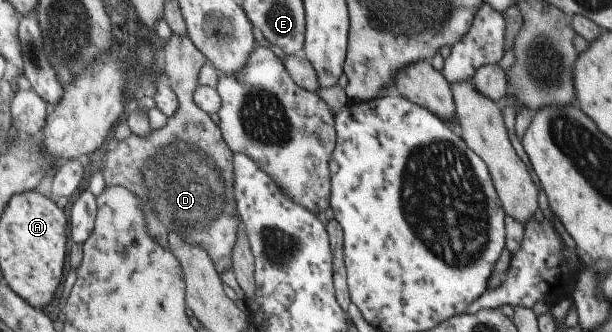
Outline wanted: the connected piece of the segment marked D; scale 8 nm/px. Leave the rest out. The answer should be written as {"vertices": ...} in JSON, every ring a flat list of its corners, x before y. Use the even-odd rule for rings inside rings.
{"vertices":[[171,34,163,43,163,69,167,76,178,105,173,116,167,118,165,126,151,131,147,136,137,136,131,133,124,140,117,141,113,150,105,153,101,174,105,186,123,186,137,194,143,220,147,226,147,236,159,244,161,248,168,248,169,234,181,234,187,246,201,246,205,248,217,274,231,269,231,250,237,238,238,214,235,210,233,196,232,152,222,139,219,127,211,121,193,102,193,91,197,85,197,74,205,64,206,58,193,46,187,36]]}

